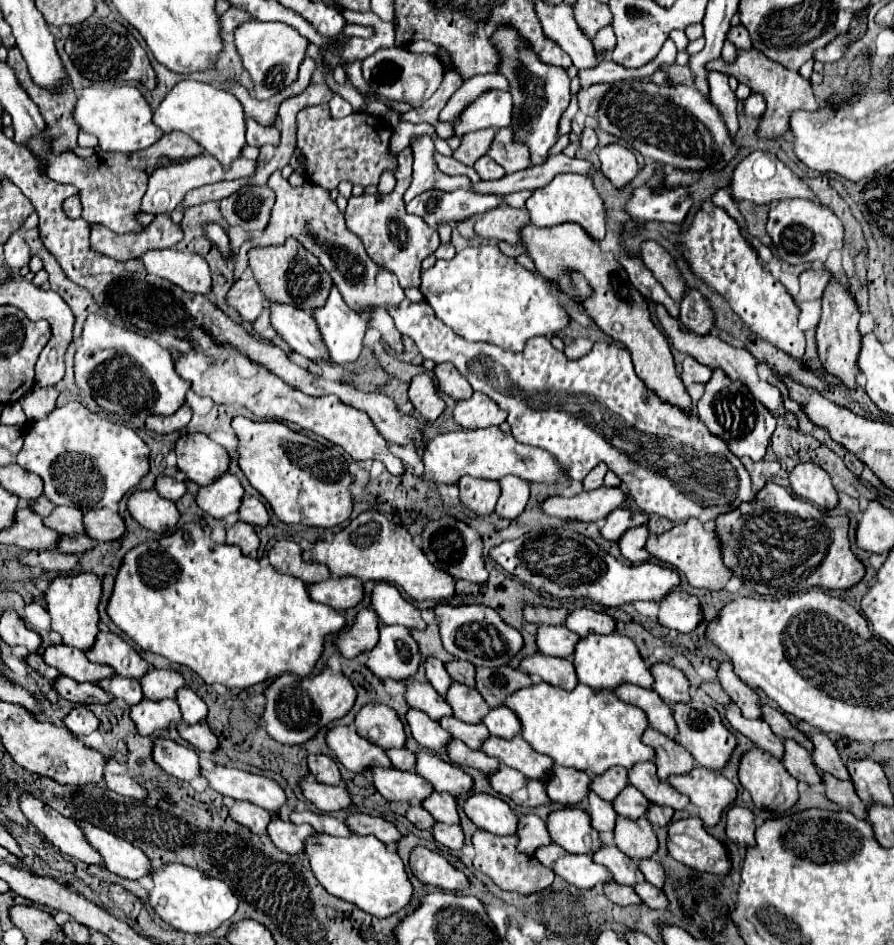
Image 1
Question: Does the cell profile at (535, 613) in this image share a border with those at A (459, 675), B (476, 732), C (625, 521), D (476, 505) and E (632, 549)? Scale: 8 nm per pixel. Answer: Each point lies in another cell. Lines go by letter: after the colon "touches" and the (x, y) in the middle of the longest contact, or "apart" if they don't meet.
A: apart
B: apart
C: apart
D: apart
E: apart

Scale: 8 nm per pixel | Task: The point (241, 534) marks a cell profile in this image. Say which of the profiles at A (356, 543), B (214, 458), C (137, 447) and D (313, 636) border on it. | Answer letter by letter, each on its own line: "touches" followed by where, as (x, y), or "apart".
A: apart
B: apart
C: apart
D: touches (239, 549)

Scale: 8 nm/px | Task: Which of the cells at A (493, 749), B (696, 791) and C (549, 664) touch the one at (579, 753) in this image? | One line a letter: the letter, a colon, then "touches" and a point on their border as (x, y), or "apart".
A: touches (538, 750)
B: apart
C: touches (560, 687)

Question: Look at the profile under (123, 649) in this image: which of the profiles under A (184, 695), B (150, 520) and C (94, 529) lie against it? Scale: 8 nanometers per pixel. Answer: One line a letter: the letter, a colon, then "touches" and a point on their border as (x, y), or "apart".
A: apart
B: apart
C: apart

